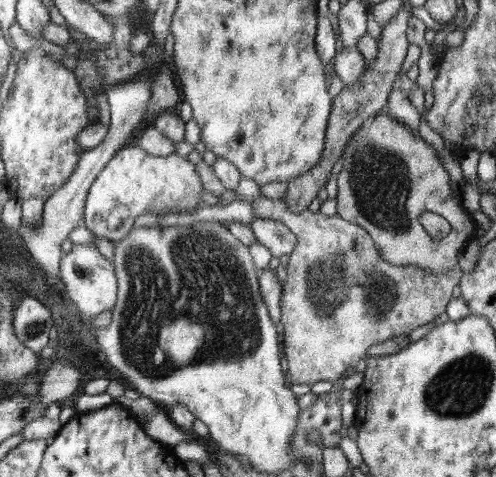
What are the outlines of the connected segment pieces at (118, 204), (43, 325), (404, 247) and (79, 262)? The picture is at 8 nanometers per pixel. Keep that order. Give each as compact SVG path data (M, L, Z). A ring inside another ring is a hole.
M127 144L113 154L113 158L93 180L87 192L81 224L91 230L95 238L119 242L129 234L137 216L193 212L203 192L201 180L195 174L195 164L187 158L179 158L175 152L169 156L151 156L139 146Z
M31 294L23 296L13 310L13 332L17 340L29 348L31 352L39 354L47 346L47 334L53 328L51 312L35 300Z
M381 110L375 118L363 122L363 126L345 146L341 158L343 158L343 168L337 176L337 216L349 224L361 226L375 244L381 260L389 262L391 266L411 264L433 272L449 272L457 268L457 254L465 250L469 240L475 236L475 224L471 218L463 214L463 208L459 208L459 192L451 190L449 174L443 170L441 162L437 160L435 150L427 146L419 138L419 134L413 136L409 128L389 118L387 110ZM423 212L443 216L443 220L447 220L451 226L449 236L443 240L433 240L431 236L427 236L425 228L419 226L419 216Z
M77 244L71 246L69 254L61 258L59 264L59 278L65 284L65 296L73 300L75 308L79 310L85 322L95 322L97 316L113 310L117 302L117 276L115 268L109 260L105 260L95 244Z

